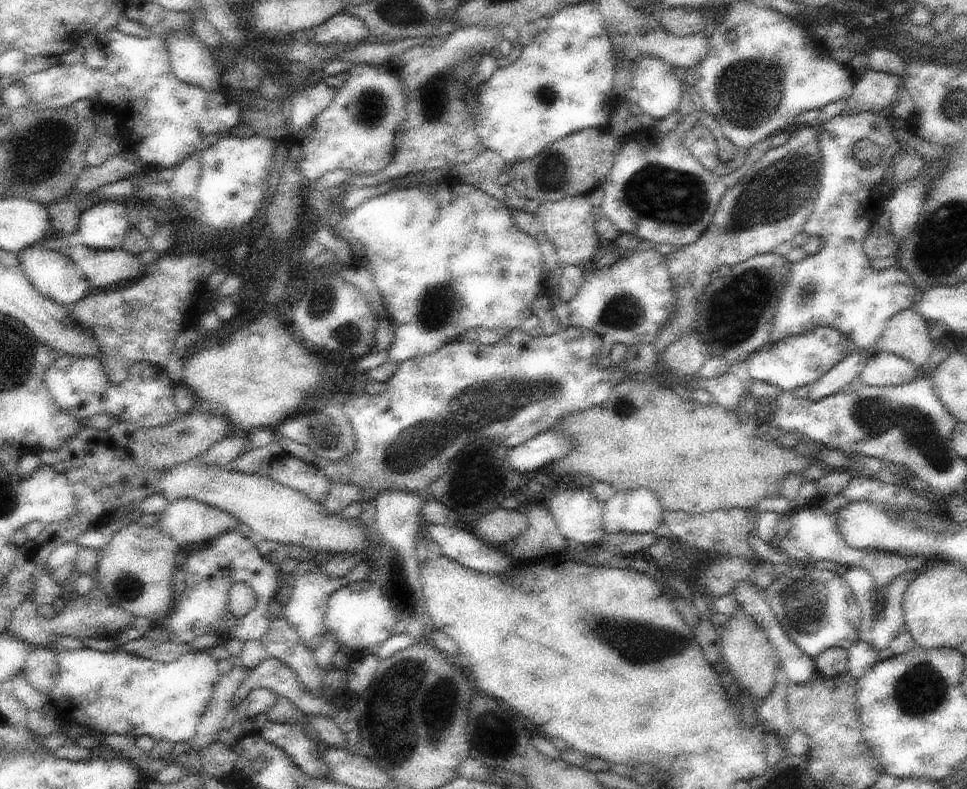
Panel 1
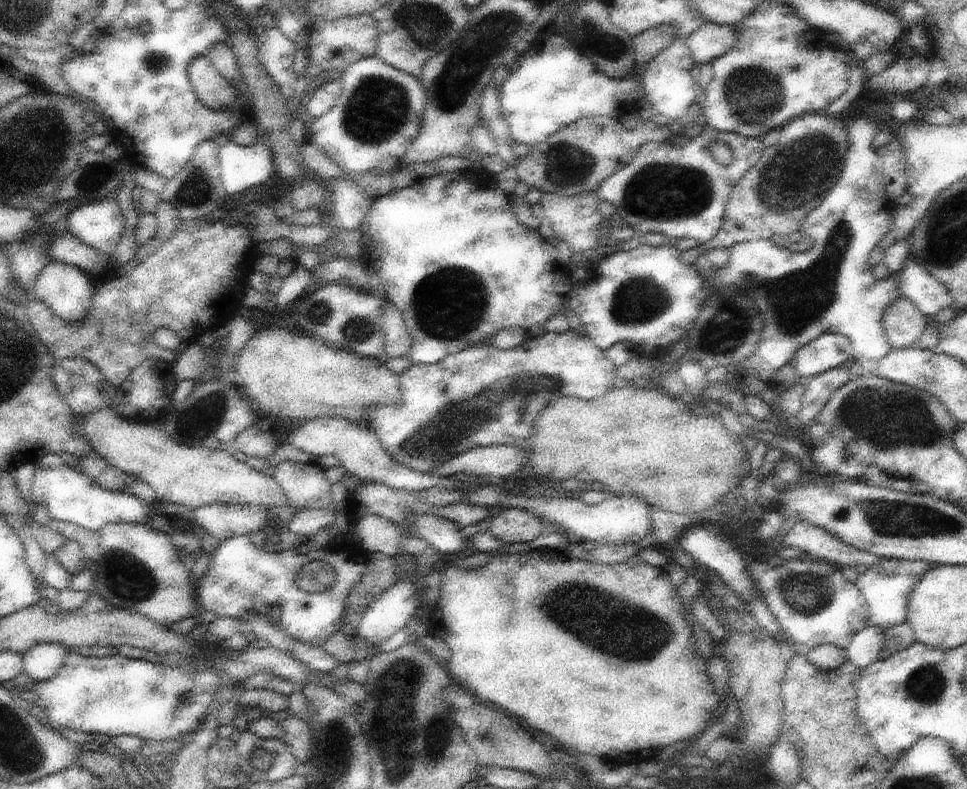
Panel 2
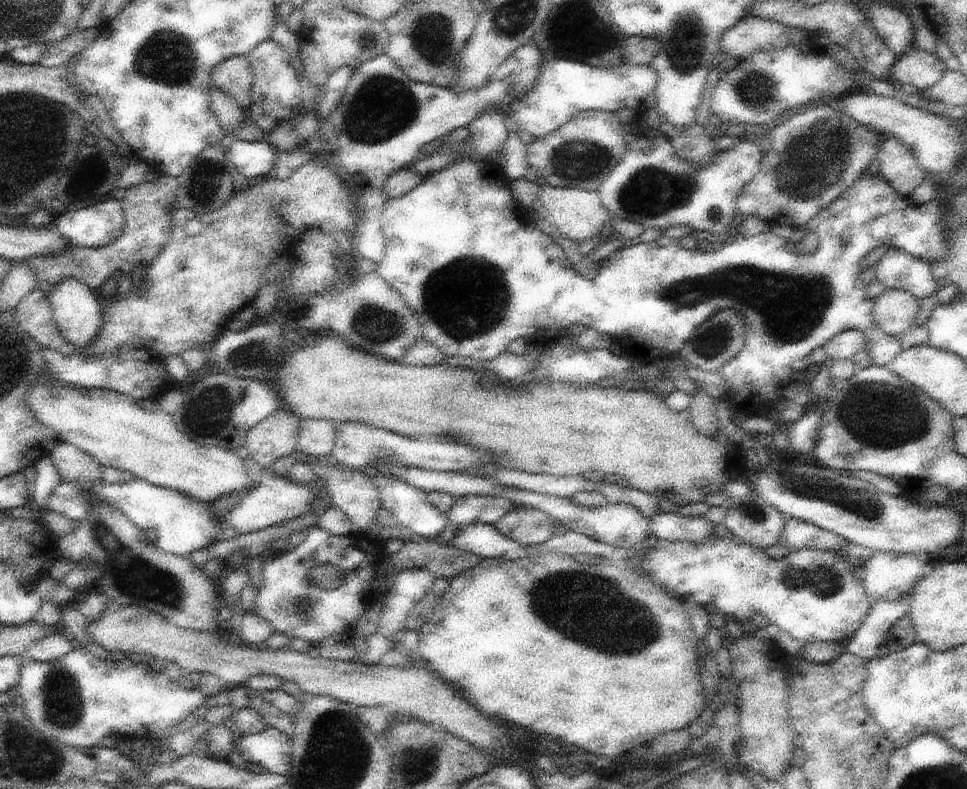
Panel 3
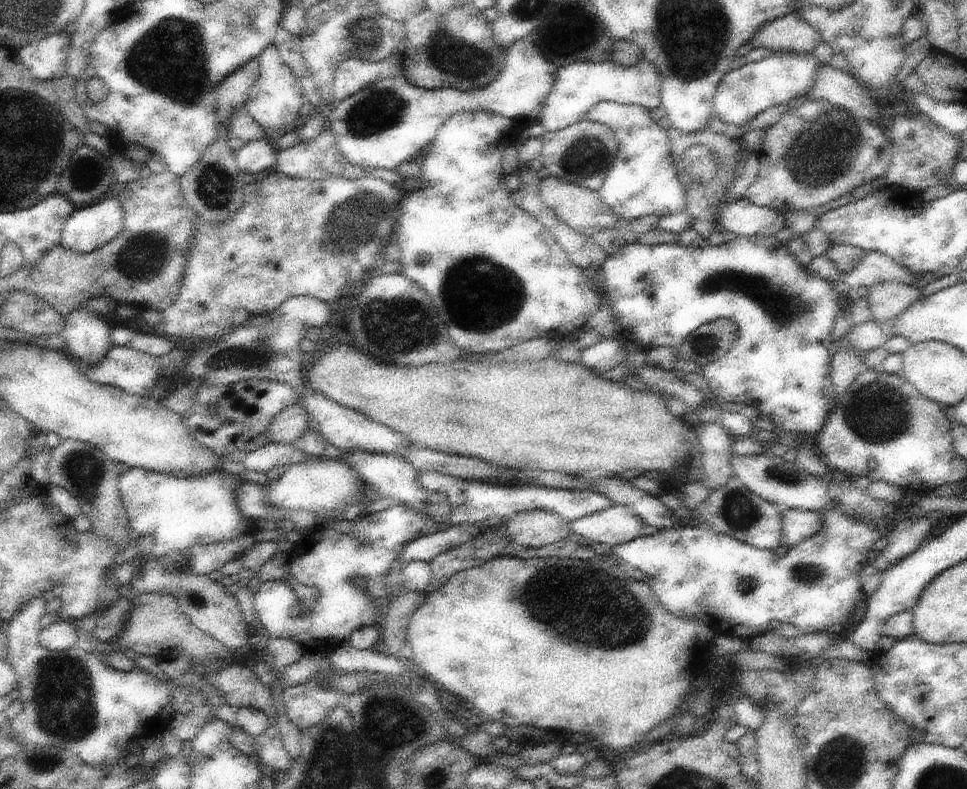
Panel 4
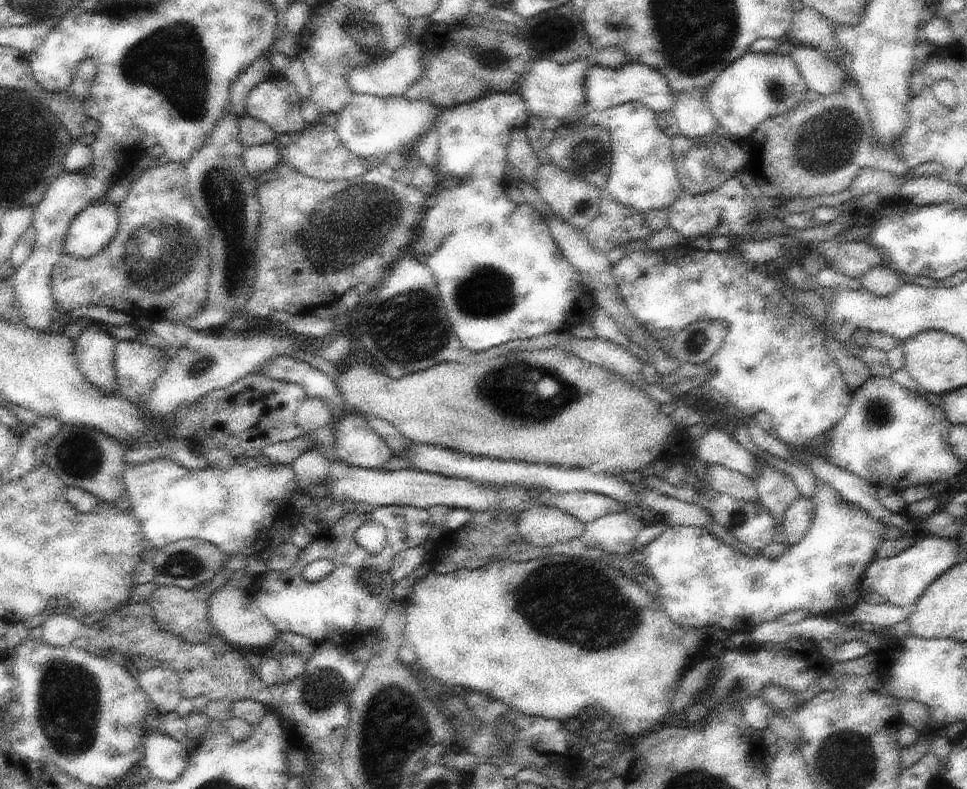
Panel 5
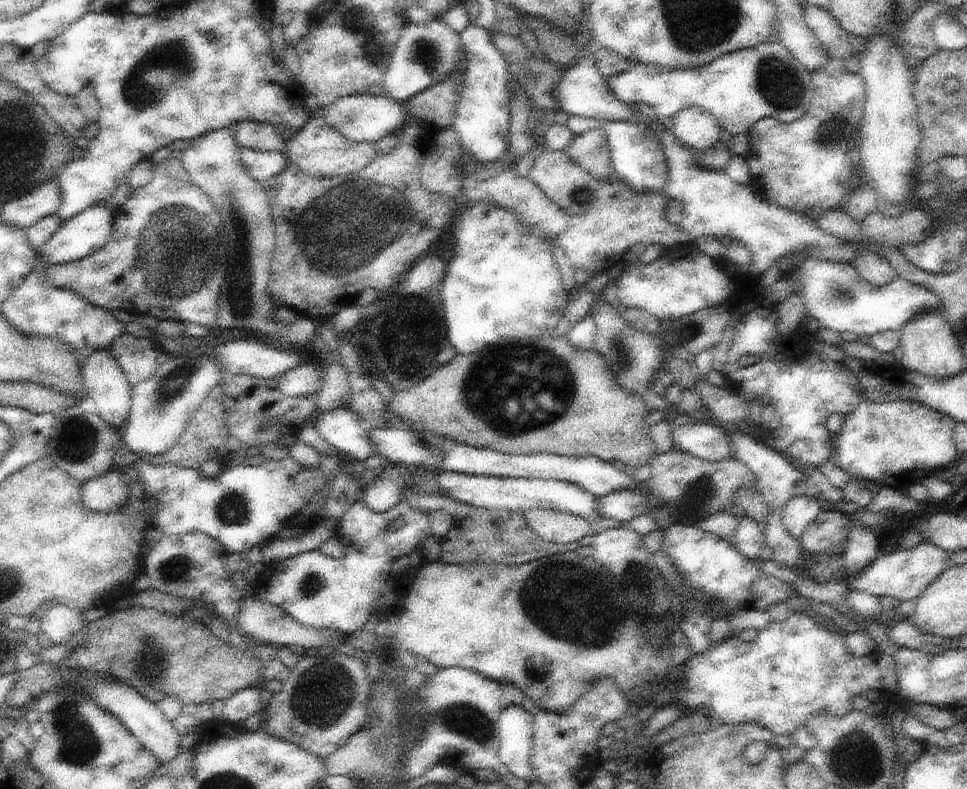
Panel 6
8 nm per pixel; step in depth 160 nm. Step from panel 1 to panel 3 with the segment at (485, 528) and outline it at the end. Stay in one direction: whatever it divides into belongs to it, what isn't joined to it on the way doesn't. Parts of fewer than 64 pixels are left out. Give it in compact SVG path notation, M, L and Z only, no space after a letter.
M516 507L506 514L504 518L501 518L495 526L500 533L507 536L509 539L531 547L532 545L541 545L556 536L554 530L558 527L558 524L543 510L530 507Z

